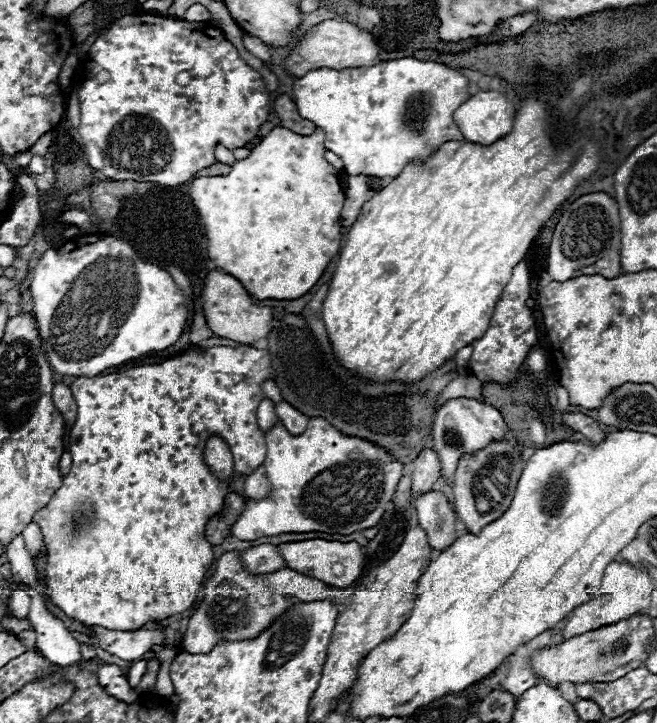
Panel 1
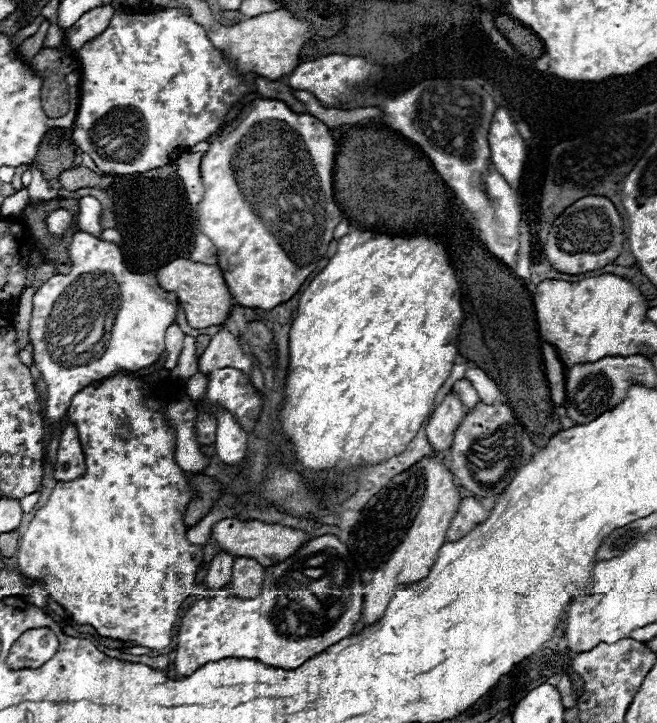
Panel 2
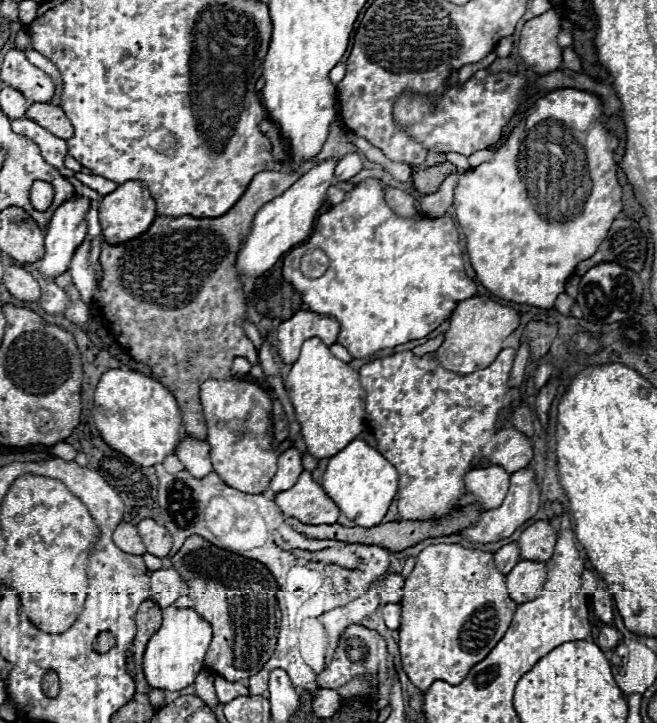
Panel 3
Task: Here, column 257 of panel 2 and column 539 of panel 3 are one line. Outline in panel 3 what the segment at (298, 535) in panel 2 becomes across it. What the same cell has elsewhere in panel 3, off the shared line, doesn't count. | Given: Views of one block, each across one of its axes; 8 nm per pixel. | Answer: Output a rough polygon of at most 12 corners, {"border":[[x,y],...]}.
{"border":[[548,520],[528,526],[520,558],[548,562],[558,534]]}

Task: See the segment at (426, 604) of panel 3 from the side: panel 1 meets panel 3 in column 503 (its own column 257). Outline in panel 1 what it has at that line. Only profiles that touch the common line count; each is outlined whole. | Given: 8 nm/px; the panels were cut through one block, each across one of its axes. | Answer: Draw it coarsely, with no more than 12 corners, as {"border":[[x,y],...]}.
{"border":[[218,558],[184,632],[184,652],[252,640],[296,602]]}

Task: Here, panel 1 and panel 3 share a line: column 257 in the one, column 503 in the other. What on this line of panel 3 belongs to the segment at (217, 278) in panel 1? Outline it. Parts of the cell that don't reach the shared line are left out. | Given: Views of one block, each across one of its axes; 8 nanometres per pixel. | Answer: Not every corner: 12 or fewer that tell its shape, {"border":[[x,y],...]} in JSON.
{"border":[[488,296],[450,316],[442,368],[462,376],[496,360],[520,312]]}

